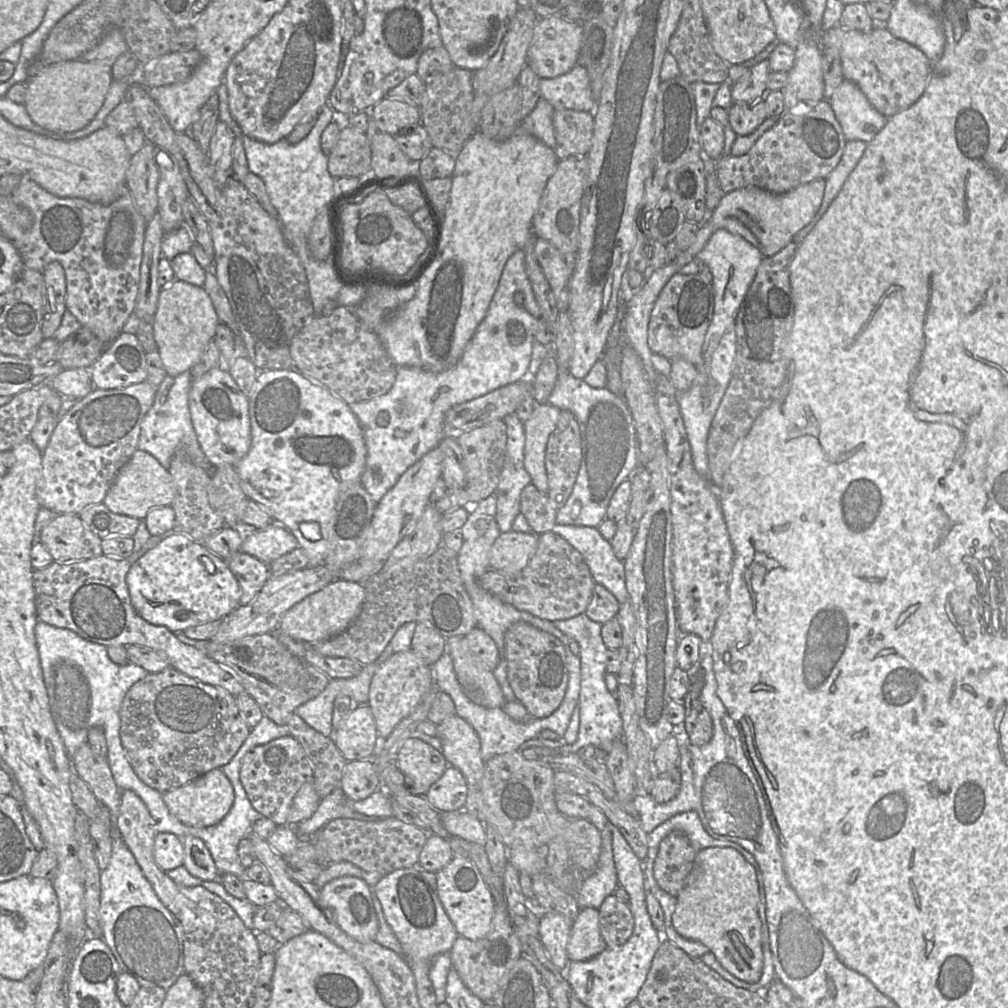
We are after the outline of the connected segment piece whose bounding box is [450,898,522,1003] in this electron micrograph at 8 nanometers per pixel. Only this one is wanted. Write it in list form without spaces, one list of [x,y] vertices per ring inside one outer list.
[[[506,898],[505,904],[495,904],[494,915],[491,922],[491,930],[484,938],[474,941],[463,936],[458,936],[450,950],[452,967],[456,970],[460,979],[469,991],[480,998],[484,1003],[492,1002],[496,993],[505,984],[506,976],[521,956],[522,951],[520,942],[513,930],[506,905]]]

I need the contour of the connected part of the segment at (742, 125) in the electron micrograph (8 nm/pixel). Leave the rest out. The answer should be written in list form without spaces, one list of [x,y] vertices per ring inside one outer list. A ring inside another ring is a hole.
[[[764,99],[752,104],[734,102],[727,111],[731,128],[741,136],[752,133],[768,117]]]

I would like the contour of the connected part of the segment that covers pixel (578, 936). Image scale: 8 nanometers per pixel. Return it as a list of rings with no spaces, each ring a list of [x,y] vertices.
[[[583,908],[573,921],[567,955],[570,961],[587,961],[606,948],[599,929],[599,911],[594,908]]]

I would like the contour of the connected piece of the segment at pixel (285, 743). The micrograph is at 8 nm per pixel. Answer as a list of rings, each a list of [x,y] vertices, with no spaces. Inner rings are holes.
[[[292,735],[255,746],[245,754],[240,768],[241,782],[252,806],[277,826],[287,824],[293,798],[305,782],[313,781],[312,775],[313,767]]]

